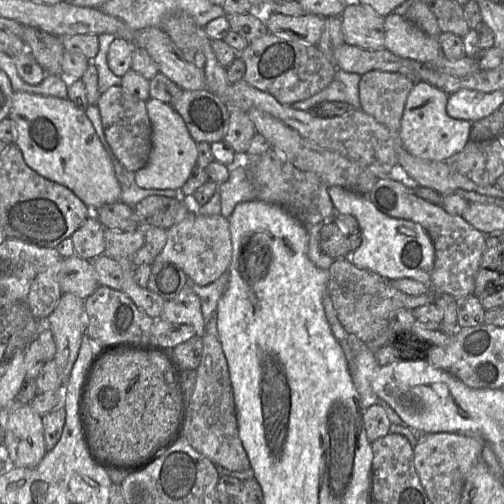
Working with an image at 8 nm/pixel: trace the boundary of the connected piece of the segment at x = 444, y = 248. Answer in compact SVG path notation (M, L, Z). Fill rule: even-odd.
M399 175L381 177L366 196L382 213L411 220L426 230L435 250L431 274L431 288L435 292L450 294L455 299L473 294L485 247L484 233L471 226L462 216L447 213L441 204L433 204L417 196L412 184Z

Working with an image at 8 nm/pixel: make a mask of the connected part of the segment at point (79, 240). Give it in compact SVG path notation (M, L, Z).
M94 214L89 216L71 236L75 253L87 260L104 255L104 231L105 227Z

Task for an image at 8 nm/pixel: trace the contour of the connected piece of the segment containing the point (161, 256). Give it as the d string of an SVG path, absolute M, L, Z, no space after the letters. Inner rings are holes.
M189 212L179 223L167 229L167 241L153 263L172 262L179 266L187 277L199 286L205 286L225 271L232 258L232 242L228 219L219 215L205 216Z

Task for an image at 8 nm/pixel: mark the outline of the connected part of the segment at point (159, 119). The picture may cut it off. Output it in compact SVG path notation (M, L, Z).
M149 99L146 107L152 125L152 150L147 165L135 172L135 181L144 189L180 190L188 180L193 167L198 164L197 142L191 137L182 116L171 105L158 99Z

